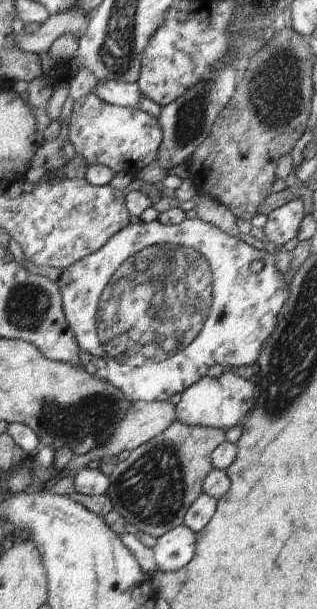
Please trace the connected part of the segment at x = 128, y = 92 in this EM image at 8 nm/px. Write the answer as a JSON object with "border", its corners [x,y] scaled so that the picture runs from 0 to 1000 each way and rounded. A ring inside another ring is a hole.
{"border":[[[322,133],[290,151],[341,171],[404,179],[442,179],[438,166],[448,153],[432,136]]]}

